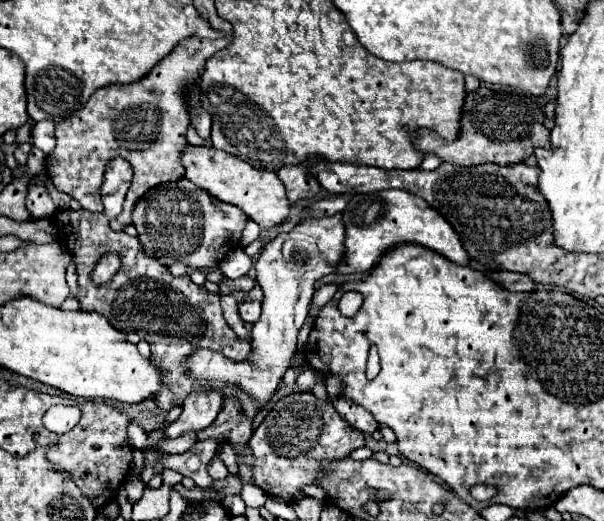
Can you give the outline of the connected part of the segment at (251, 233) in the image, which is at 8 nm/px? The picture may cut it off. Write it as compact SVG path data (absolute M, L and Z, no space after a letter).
M247 220L247 226L245 226L245 232L241 236L241 246L247 246L251 244L253 240L257 240L261 234L261 228L257 224L253 224L253 220Z

